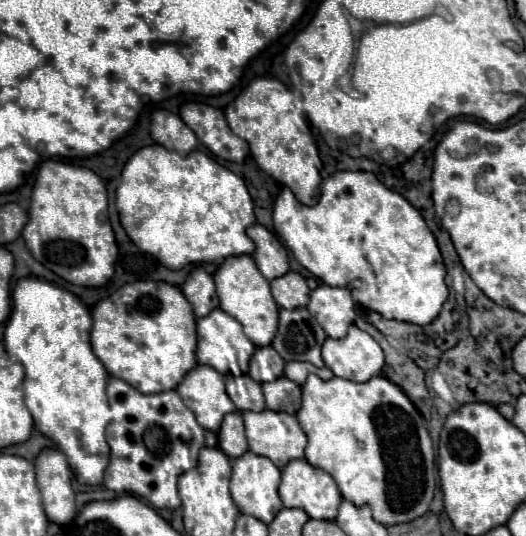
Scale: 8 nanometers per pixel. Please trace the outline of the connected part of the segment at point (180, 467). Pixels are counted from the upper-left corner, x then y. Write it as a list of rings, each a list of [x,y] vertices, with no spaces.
[[[110,378],[106,392],[110,398],[110,410],[120,416],[116,416],[106,430],[106,442],[110,444],[110,468],[106,470],[106,480],[102,484],[114,492],[130,492],[142,496],[154,508],[180,508],[182,502],[176,486],[178,476],[198,466],[198,452],[204,446],[204,430],[196,422],[194,414],[186,408],[186,404],[182,404],[182,398],[176,390],[160,394],[142,394],[124,380]]]

